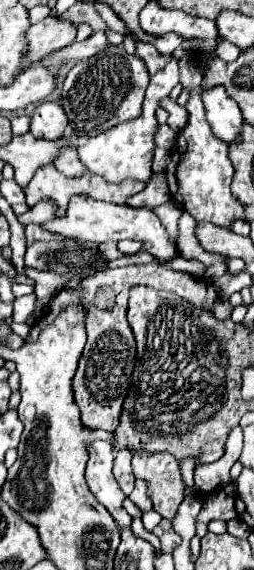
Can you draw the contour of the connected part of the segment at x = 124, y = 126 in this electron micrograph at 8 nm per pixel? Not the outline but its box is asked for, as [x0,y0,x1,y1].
[77,57,179,183]

